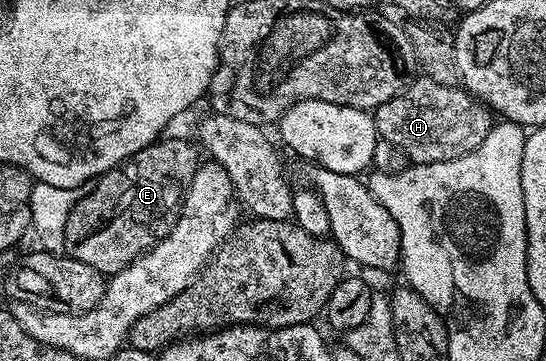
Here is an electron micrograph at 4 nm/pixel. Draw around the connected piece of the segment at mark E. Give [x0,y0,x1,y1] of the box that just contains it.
[63,137,201,277]

